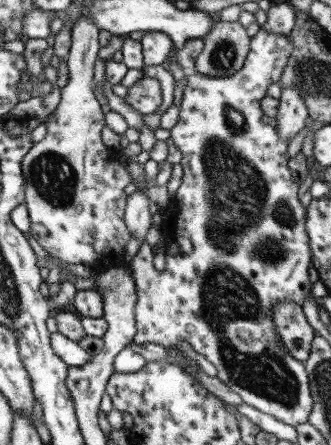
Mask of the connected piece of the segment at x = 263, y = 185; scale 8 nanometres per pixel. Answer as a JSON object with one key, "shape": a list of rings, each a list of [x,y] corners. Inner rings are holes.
{"shape":[[[262,28],[251,38],[250,50],[246,54],[245,64],[237,73],[230,77],[212,77],[211,75],[201,74],[197,70],[188,71],[188,81],[181,104],[181,118],[178,124],[171,131],[171,138],[174,145],[182,154],[180,162],[184,169],[184,178],[179,191],[175,194],[172,206],[165,213],[163,224],[171,224],[173,240],[181,248],[173,248],[171,254],[165,258],[164,270],[156,271],[153,267],[153,255],[149,244],[143,241],[136,255],[130,262],[131,274],[135,280],[138,292],[138,301],[135,307],[135,324],[137,324],[137,344],[155,343],[164,346],[166,349],[175,348],[181,340],[186,340],[192,348],[200,355],[203,354],[217,370],[216,378],[231,391],[239,395],[241,402],[255,410],[273,416],[275,420],[297,426],[307,420],[311,410],[311,395],[309,394],[309,383],[307,383],[307,373],[304,364],[295,360],[290,354],[287,354],[280,344],[278,336],[274,331],[273,306],[277,301],[283,299],[290,300],[295,304],[301,305],[303,298],[310,291],[307,277],[307,268],[312,265],[311,251],[309,251],[309,239],[304,229],[305,207],[301,207],[297,201],[297,191],[299,184],[291,179],[287,162],[289,159],[286,150],[289,141],[281,141],[277,137],[277,127],[275,127],[275,118],[265,117],[261,112],[261,100],[265,98],[265,90],[269,84],[275,84],[281,76],[283,66],[287,62],[287,55],[291,52],[291,41],[286,34],[269,34]]]}

